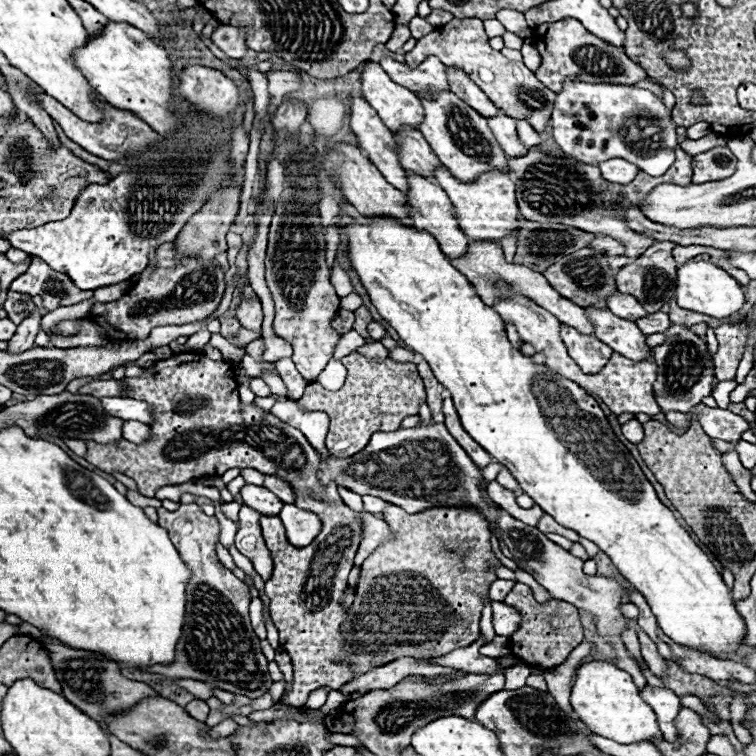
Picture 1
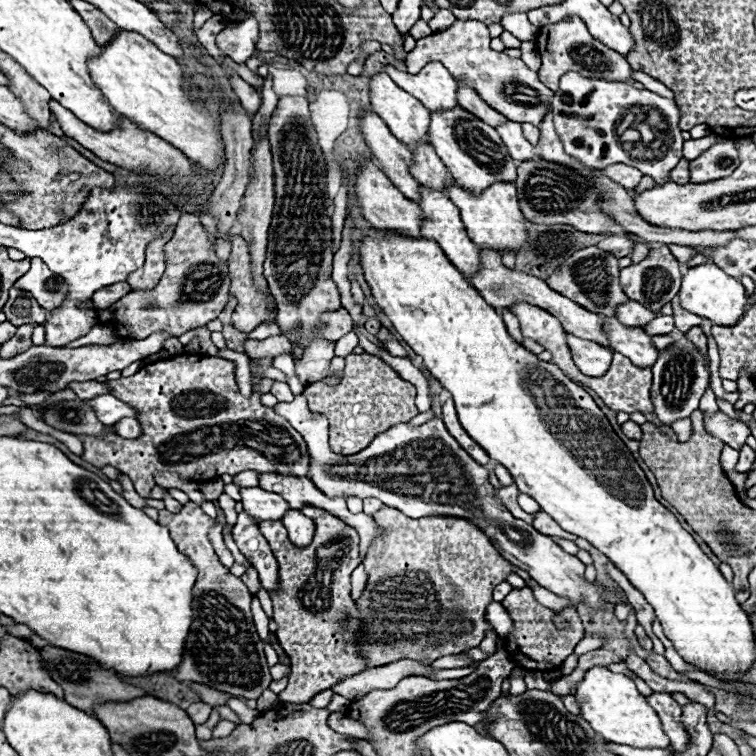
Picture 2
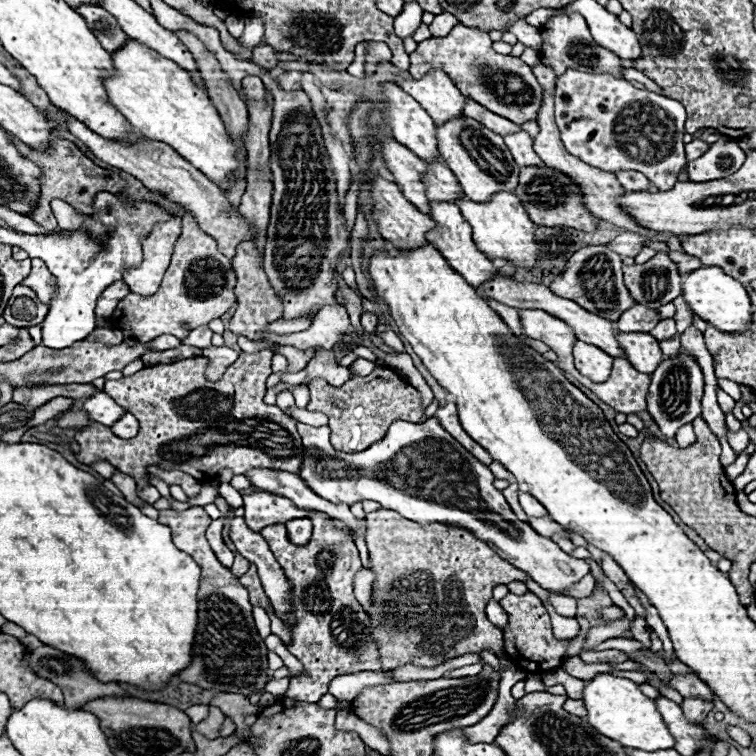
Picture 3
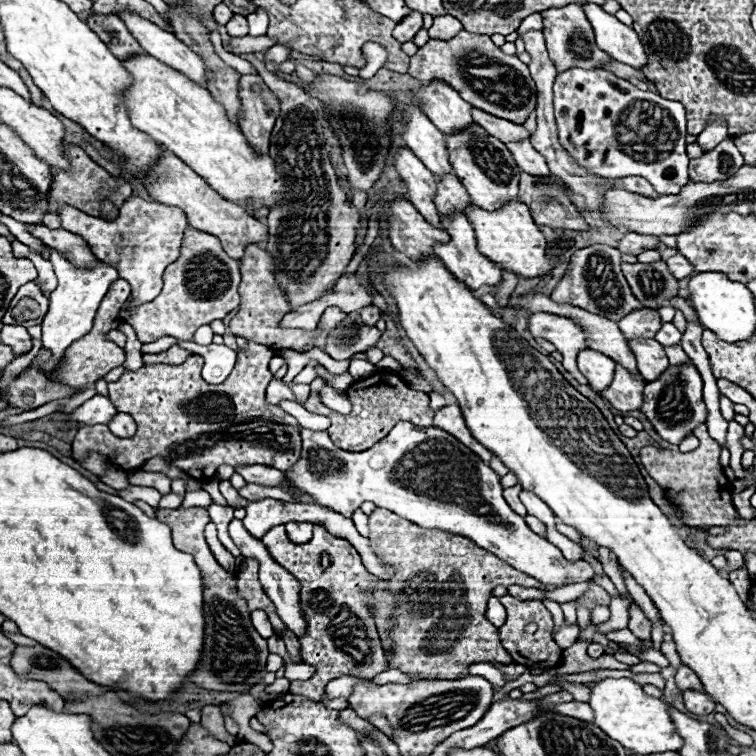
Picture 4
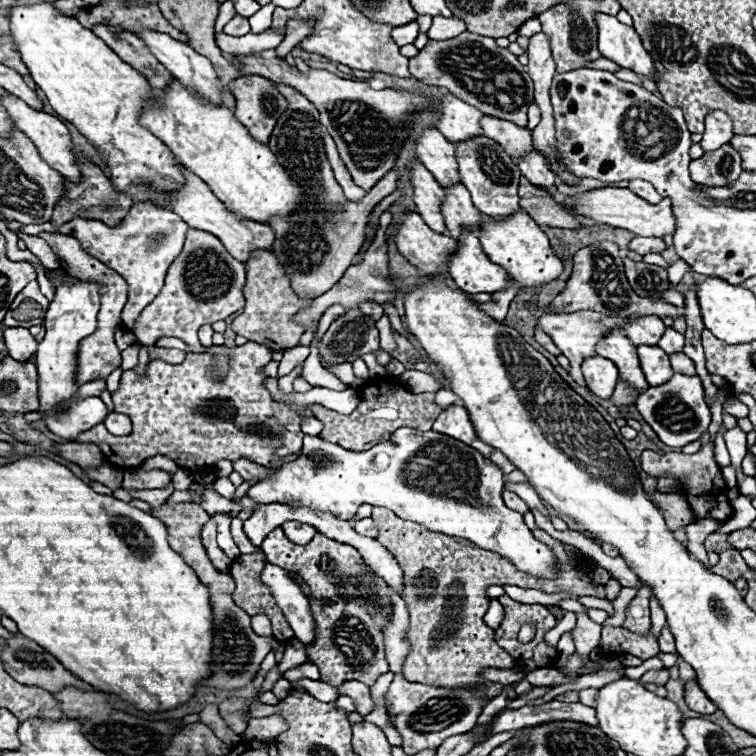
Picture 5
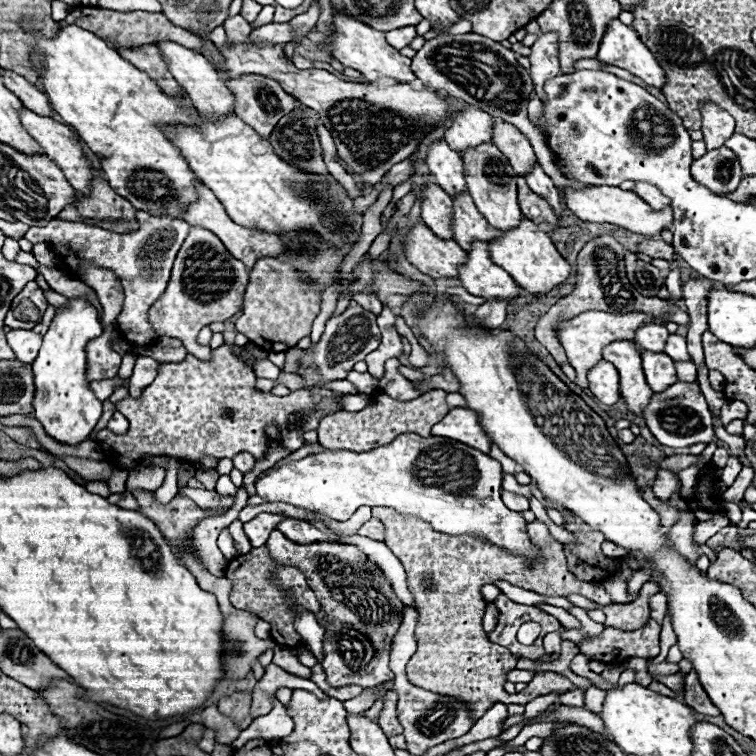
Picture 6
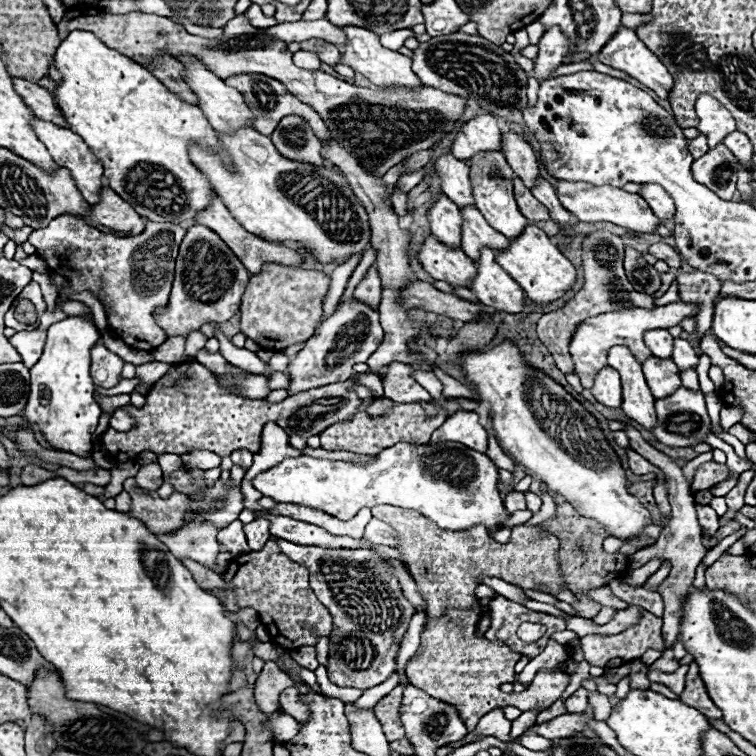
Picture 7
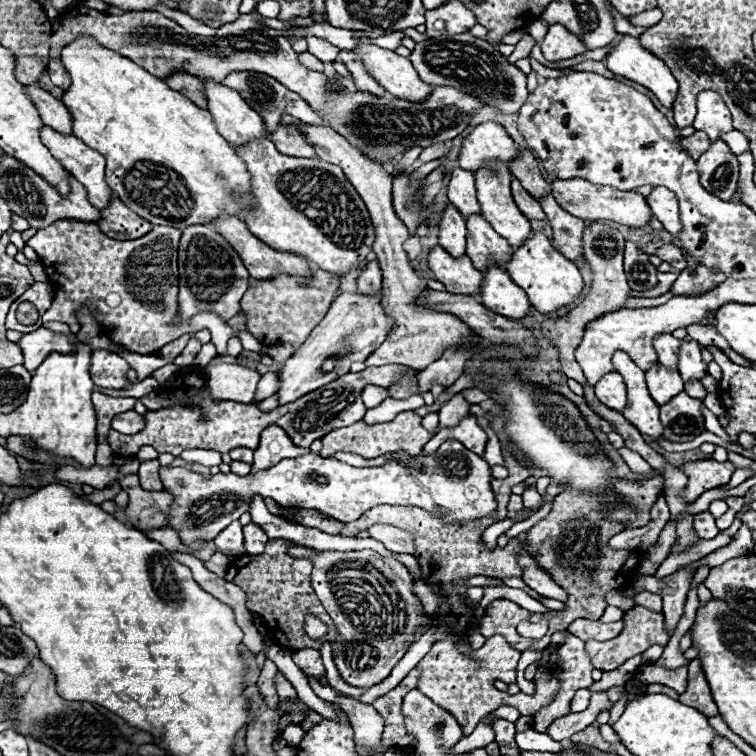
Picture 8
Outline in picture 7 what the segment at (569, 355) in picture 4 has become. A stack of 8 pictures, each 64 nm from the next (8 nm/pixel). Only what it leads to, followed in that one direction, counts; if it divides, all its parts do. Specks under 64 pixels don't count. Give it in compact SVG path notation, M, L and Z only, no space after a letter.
M682 300L668 304L668 306L658 306L656 310L644 310L644 308L628 308L628 310L618 310L618 312L604 312L592 318L582 320L572 338L570 338L570 356L574 360L574 370L580 376L580 382L584 388L592 388L592 378L596 374L596 370L600 370L600 366L606 364L606 356L608 350L614 344L628 344L628 348L636 354L636 358L640 362L644 362L644 358L648 358L652 352L642 344L640 334L644 334L644 330L654 330L654 328L670 328L680 324L682 318L686 316L696 316L696 308L692 304L686 304Z

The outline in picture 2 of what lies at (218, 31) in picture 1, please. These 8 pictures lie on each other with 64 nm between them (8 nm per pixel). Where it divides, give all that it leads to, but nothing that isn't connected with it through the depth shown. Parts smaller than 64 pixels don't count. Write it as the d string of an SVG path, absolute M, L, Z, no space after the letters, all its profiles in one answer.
M248 18L244 22L240 22L234 28L224 28L218 36L216 36L216 44L218 48L228 54L232 60L236 62L244 62L250 58L250 54L254 52L254 44L256 44L256 34L258 34L258 26L254 18Z

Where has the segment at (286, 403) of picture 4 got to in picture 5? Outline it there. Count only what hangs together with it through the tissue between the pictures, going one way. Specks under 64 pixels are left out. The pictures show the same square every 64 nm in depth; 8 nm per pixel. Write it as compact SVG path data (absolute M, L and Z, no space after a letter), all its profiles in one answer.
M314 416L302 420L302 432L304 434L320 434L322 428L324 428L324 424L318 418L314 418Z

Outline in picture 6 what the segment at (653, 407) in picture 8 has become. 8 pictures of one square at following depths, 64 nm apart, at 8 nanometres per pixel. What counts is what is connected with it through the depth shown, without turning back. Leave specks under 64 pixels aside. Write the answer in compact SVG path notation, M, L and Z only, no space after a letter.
M616 340L610 342L606 348L602 348L602 358L612 362L618 372L620 372L620 394L626 402L626 406L642 416L644 402L652 396L650 386L646 384L642 364L640 364L640 354L636 346L628 340Z

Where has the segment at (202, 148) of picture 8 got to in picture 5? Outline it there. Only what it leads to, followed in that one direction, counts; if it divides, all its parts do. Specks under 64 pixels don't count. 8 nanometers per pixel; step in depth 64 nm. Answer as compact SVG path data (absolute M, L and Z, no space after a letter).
M38 2L38 4L16 4L10 8L10 30L16 44L18 54L22 56L24 64L28 66L34 82L46 94L50 106L58 116L72 122L80 134L84 134L92 146L100 150L102 160L110 166L110 178L120 192L128 192L134 202L156 202L158 206L166 206L164 192L178 188L184 182L180 174L178 160L170 154L164 142L156 140L156 136L142 126L138 126L136 118L150 98L146 78L134 70L130 64L122 62L106 44L100 40L92 30L84 28L76 22L74 16L66 16L56 10L52 2Z

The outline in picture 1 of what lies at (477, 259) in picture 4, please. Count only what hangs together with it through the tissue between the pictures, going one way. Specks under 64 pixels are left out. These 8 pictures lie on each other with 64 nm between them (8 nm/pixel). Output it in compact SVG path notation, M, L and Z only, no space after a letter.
M406 172L406 180L408 180L408 190L406 190L406 200L408 200L408 216L414 224L414 228L418 230L428 230L440 244L440 250L448 256L448 258L458 258L460 254L464 254L466 246L468 246L468 238L464 236L464 232L460 230L456 216L452 214L452 206L448 196L444 194L444 190L438 186L436 180L432 178L424 178L420 174L414 172Z

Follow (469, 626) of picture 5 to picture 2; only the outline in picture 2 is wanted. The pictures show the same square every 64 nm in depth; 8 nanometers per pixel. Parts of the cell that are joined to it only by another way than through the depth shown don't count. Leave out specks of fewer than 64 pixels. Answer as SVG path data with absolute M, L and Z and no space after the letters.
M390 506L378 510L372 518L380 524L380 536L372 542L362 562L368 580L362 596L356 600L356 608L362 614L362 642L358 642L358 654L366 666L384 666L402 658L434 662L442 656L476 648L488 628L484 610L492 602L492 586L506 580L506 572L510 572L506 560L496 552L484 530L466 518L408 518Z

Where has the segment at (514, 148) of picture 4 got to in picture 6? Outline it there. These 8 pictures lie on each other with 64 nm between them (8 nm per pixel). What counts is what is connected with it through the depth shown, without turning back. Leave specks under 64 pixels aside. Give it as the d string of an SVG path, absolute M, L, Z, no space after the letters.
M538 162L532 166L532 170L528 174L524 174L524 178L526 178L528 186L532 190L536 190L536 194L540 194L542 198L548 198L548 202L552 202L552 208L556 210L556 214L564 214L564 210L560 206L560 196L558 196L560 192L556 190L552 178L542 170L542 166Z

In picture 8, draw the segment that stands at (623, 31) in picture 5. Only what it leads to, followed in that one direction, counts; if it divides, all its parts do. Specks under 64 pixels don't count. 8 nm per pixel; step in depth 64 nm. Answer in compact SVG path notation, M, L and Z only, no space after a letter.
M622 34L620 42L614 44L606 54L606 66L614 74L652 90L664 106L672 106L678 92L678 82L668 66L652 52L648 52L638 38Z

